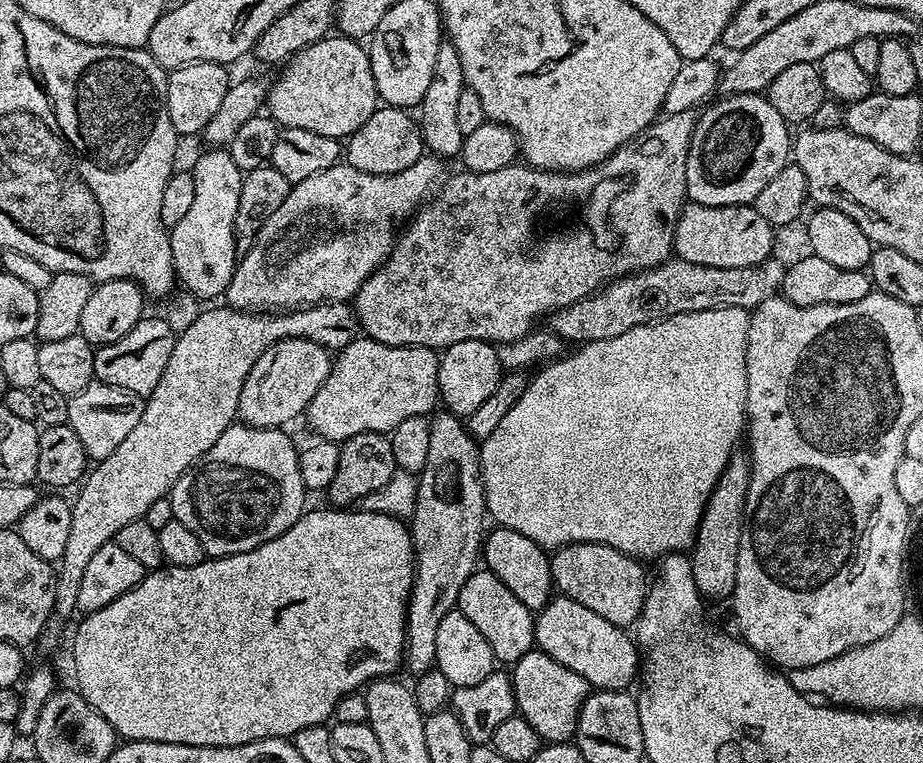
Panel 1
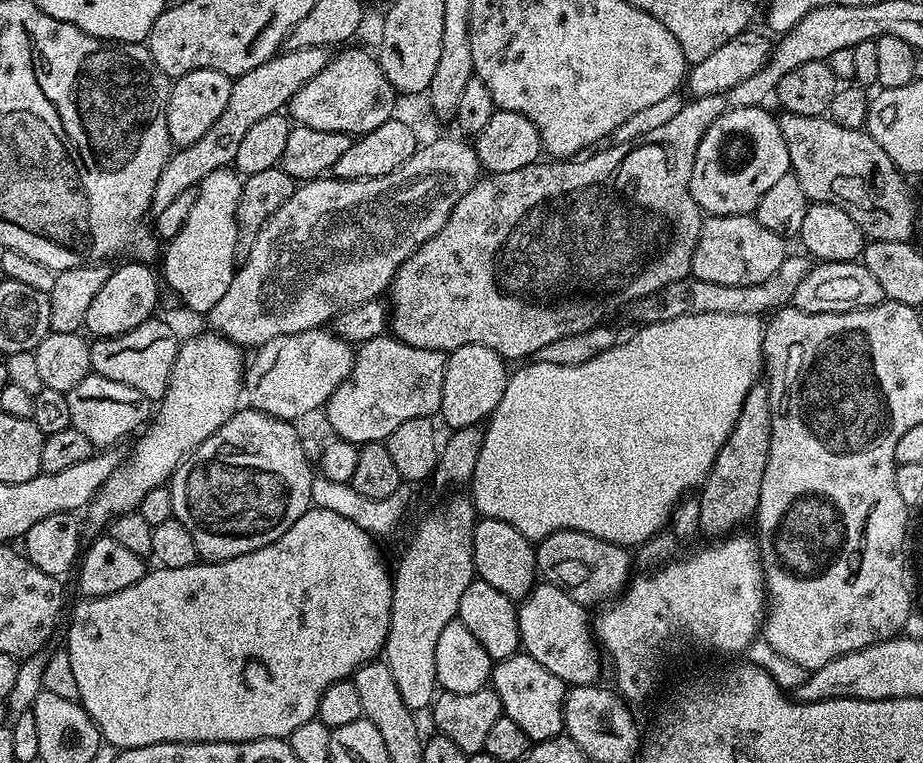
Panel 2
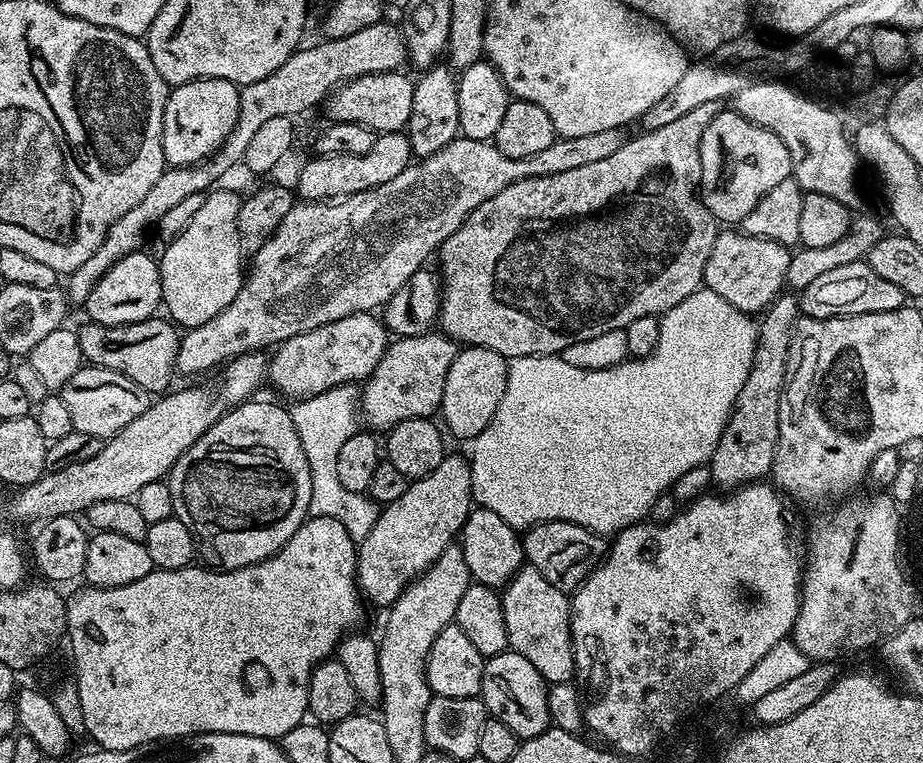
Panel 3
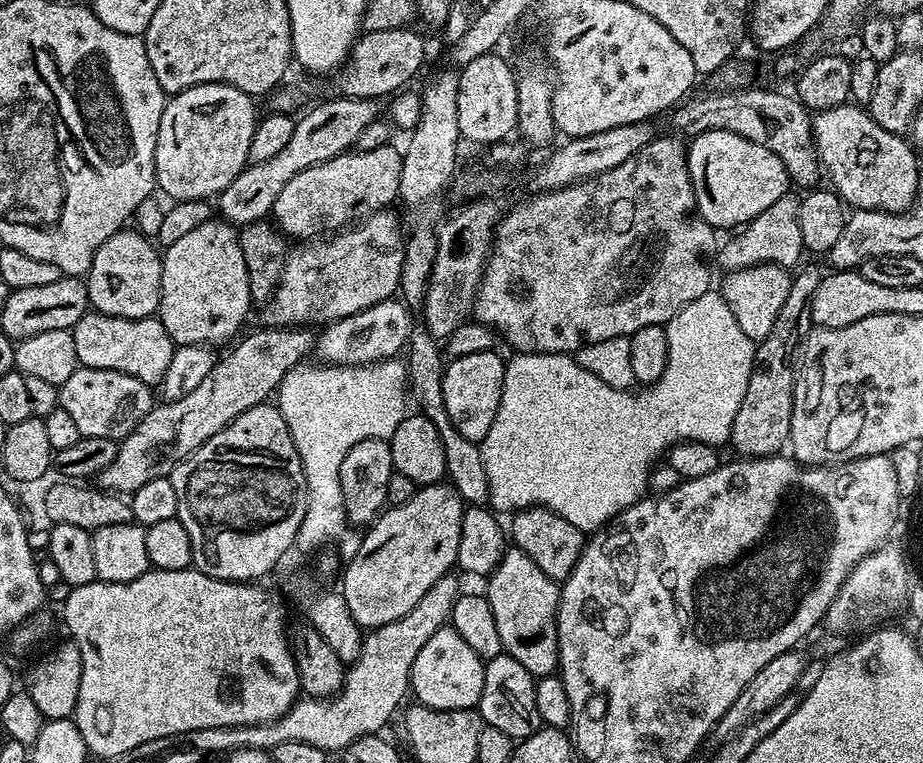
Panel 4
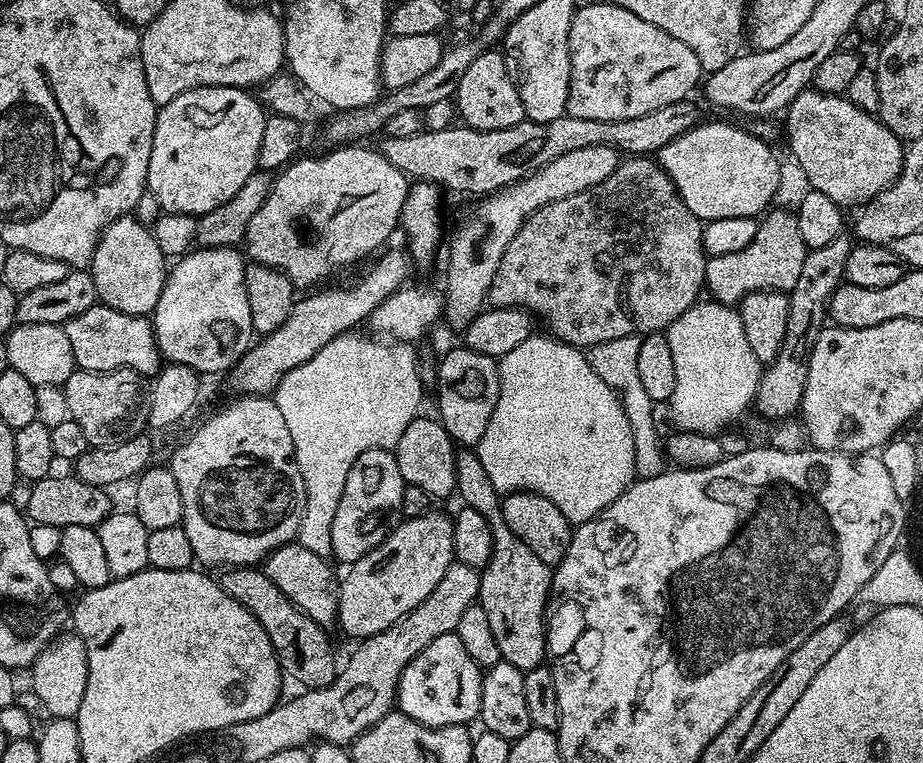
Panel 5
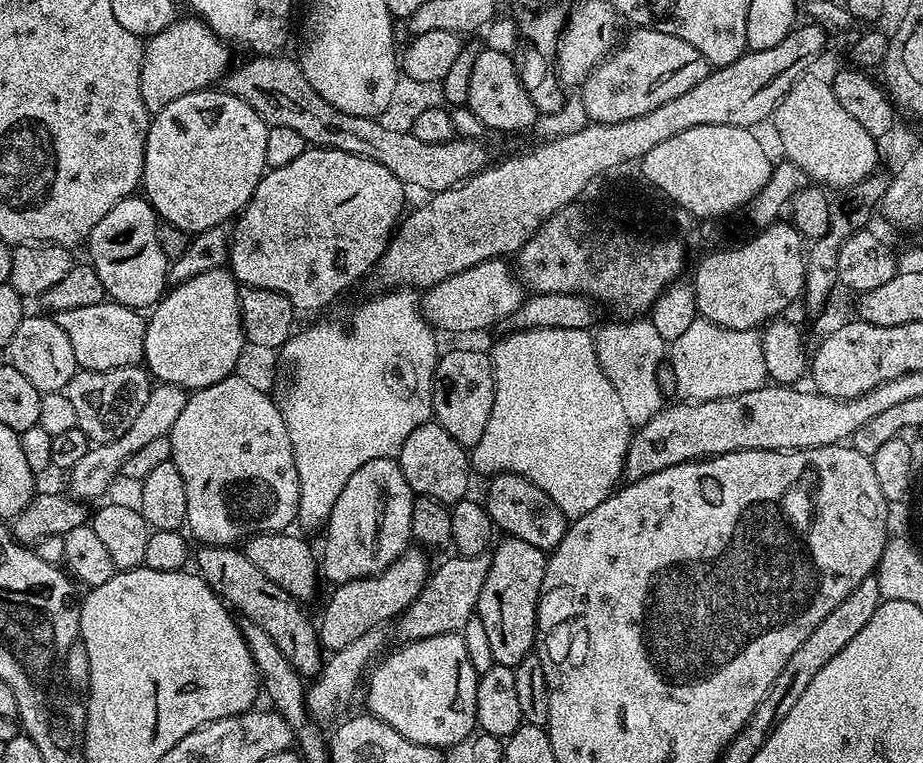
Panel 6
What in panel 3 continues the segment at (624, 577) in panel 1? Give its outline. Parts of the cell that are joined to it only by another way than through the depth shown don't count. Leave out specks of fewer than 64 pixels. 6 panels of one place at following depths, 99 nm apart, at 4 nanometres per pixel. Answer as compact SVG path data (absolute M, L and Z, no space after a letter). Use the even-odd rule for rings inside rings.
M551 520L550 522L535 524L533 528L529 528L523 533L522 539L524 541L525 561L531 568L538 570L538 574L542 574L542 578L546 578L546 582L550 582L550 586L558 586L558 590L562 590L566 594L575 592L583 584L584 579L600 567L606 555L605 537L598 536L574 522Z

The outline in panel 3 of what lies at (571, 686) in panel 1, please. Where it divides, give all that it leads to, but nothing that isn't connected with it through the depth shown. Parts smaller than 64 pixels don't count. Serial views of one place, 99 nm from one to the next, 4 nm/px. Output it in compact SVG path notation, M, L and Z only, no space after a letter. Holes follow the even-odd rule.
M509 650L485 659L479 697L488 707L491 719L510 726L510 730L525 741L542 734L552 724L548 705L549 687L548 681L538 674L538 670L534 670L534 665L527 658Z

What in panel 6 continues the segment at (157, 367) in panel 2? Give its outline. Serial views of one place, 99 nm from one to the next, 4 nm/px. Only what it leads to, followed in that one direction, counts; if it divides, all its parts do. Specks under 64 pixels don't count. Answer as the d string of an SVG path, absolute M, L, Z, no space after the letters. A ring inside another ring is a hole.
M105 302L98 306L81 306L79 310L62 310L55 313L54 318L58 326L62 326L66 338L70 338L77 369L105 372L119 368L135 368L143 361L146 320L135 308Z

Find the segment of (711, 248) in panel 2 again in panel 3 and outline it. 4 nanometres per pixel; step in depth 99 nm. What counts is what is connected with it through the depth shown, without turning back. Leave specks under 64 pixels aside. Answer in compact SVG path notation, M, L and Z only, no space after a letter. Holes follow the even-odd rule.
M724 230L717 235L710 258L706 258L703 287L718 294L718 298L726 298L739 312L760 314L785 291L791 261L787 244L747 236L742 230Z

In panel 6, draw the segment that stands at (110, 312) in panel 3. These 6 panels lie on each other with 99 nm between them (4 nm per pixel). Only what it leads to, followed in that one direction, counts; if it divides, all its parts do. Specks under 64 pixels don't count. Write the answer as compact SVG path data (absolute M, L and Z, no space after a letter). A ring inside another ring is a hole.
M143 195L127 196L112 207L110 214L105 214L88 235L86 247L87 259L98 274L109 301L127 308L148 310L165 295L170 261L162 254L156 212Z

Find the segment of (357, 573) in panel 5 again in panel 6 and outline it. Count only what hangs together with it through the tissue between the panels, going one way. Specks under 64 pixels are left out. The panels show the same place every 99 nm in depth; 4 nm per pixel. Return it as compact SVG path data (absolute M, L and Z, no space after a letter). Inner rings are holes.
M416 546L409 547L407 552L390 565L379 576L369 576L367 580L352 580L348 584L333 587L332 597L318 619L318 631L321 645L329 653L350 646L357 638L362 638L366 630L375 624L387 624L403 616L404 611L418 598L430 575L430 563Z

